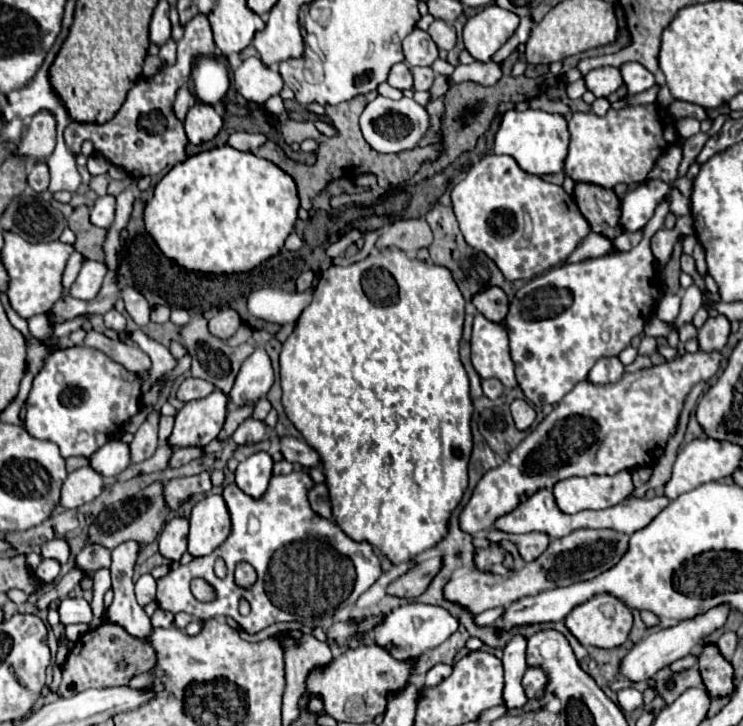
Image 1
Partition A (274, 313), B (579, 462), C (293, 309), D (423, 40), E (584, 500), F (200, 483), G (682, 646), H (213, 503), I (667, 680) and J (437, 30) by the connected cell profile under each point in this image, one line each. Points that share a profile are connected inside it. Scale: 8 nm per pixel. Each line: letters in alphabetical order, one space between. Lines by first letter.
A C
B
D
E
F
G
H
I
J

